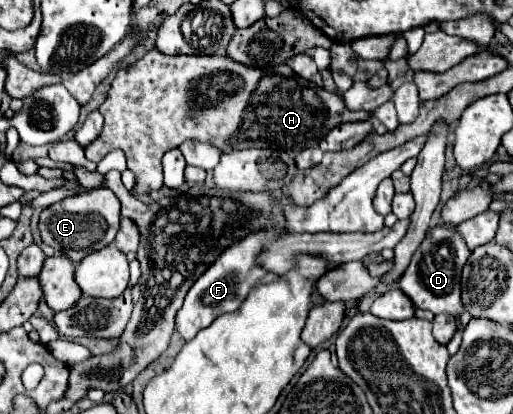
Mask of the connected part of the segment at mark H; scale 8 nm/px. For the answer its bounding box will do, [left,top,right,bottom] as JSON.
[86,50,374,194]

